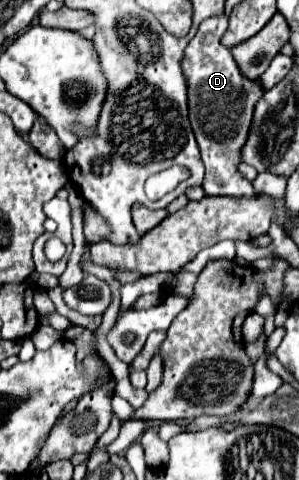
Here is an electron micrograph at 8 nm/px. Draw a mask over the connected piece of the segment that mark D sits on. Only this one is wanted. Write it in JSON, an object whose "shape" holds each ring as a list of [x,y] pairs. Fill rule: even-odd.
{"shape":[[[211,17],[199,25],[197,35],[185,49],[183,57],[183,73],[189,83],[189,119],[195,133],[195,139],[201,147],[201,159],[205,163],[205,179],[203,189],[205,195],[255,195],[253,185],[239,173],[239,165],[243,163],[239,151],[243,151],[243,143],[247,143],[247,135],[251,129],[251,119],[255,111],[255,103],[263,97],[261,83],[247,79],[233,55],[231,49],[223,47],[221,37],[227,31],[227,17]]]}

